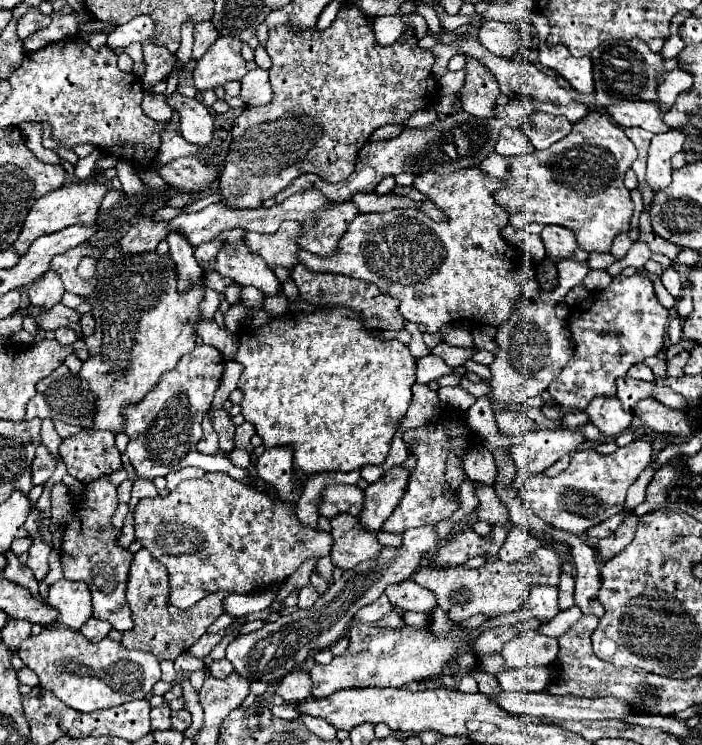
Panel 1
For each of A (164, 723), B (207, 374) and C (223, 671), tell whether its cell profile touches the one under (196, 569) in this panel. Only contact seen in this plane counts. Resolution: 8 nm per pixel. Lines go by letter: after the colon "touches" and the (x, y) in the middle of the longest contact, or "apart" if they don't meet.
A: apart
B: touches (232, 477)
C: apart

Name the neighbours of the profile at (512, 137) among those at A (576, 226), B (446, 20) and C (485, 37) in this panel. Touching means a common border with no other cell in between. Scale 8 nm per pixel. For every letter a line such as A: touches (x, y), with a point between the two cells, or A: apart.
A: touches (512, 156)
B: apart
C: apart

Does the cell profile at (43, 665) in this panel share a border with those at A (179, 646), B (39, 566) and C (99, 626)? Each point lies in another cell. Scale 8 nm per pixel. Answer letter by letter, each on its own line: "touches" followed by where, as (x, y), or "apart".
A: touches (140, 650)
B: apart
C: touches (90, 640)

